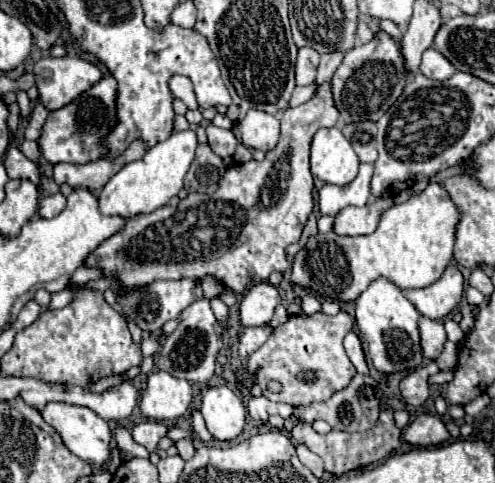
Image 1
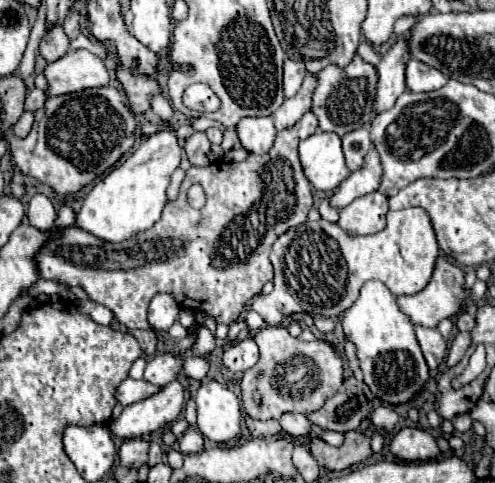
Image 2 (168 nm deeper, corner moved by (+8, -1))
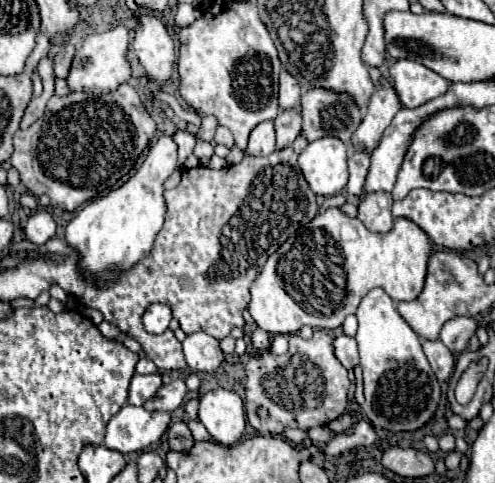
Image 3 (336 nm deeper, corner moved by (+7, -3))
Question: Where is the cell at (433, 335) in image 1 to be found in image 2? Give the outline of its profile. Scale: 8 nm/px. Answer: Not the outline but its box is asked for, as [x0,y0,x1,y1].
[416,325,448,371]

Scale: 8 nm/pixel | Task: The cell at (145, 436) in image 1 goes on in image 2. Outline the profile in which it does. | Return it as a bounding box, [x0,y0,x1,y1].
[118,439,150,467]

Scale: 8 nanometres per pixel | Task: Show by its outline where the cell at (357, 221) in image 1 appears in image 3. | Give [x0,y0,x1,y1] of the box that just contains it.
[359,191,393,233]

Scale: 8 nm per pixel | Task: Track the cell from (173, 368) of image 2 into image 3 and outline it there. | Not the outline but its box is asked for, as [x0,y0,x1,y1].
[127,375,161,405]

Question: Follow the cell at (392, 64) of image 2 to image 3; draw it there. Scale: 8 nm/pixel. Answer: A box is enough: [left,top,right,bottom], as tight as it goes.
[351,79,401,155]

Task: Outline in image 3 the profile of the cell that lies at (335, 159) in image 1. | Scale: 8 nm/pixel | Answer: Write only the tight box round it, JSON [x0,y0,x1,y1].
[299,137,347,195]

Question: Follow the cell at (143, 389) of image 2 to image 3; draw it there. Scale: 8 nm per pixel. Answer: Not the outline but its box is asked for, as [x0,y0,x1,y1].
[143,379,187,413]

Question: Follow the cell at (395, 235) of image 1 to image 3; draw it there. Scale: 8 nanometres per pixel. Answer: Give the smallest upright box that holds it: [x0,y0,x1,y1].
[249,207,431,333]

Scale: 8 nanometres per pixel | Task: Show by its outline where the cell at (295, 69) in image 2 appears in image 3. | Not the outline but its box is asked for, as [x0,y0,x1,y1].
[279,71,299,109]

